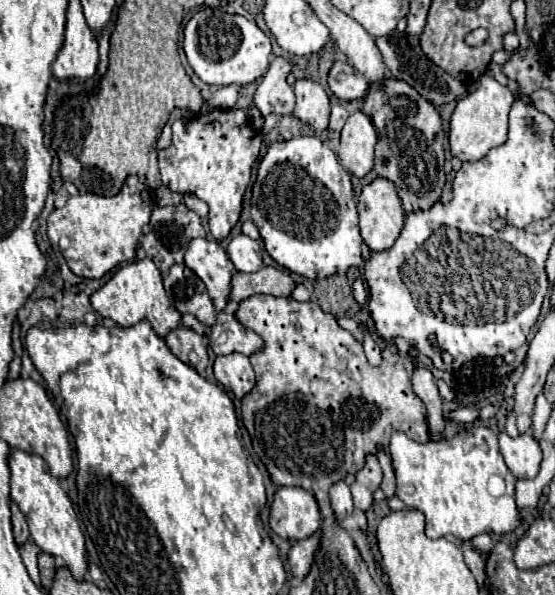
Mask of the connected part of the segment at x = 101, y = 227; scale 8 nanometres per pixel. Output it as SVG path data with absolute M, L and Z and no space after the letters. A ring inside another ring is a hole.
M128 177L122 191L114 197L100 197L92 193L70 197L64 207L54 209L48 217L48 237L50 241L58 241L74 275L100 279L120 263L134 261L142 227L148 225L152 209L154 193L138 177Z

